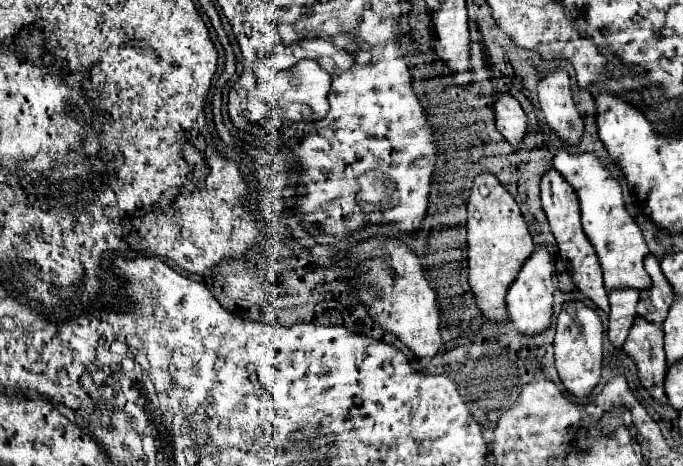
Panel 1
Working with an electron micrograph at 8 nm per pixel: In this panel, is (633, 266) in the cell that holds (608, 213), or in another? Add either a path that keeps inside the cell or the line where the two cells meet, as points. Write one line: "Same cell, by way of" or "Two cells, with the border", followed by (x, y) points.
Same cell, by way of (620, 241)

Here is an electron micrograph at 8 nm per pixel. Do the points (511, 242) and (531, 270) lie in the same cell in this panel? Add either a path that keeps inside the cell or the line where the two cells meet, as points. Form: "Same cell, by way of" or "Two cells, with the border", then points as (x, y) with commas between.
Two cells, with the border (508, 317), (506, 309), (507, 290), (517, 277), (525, 260), (533, 253), (535, 244)

